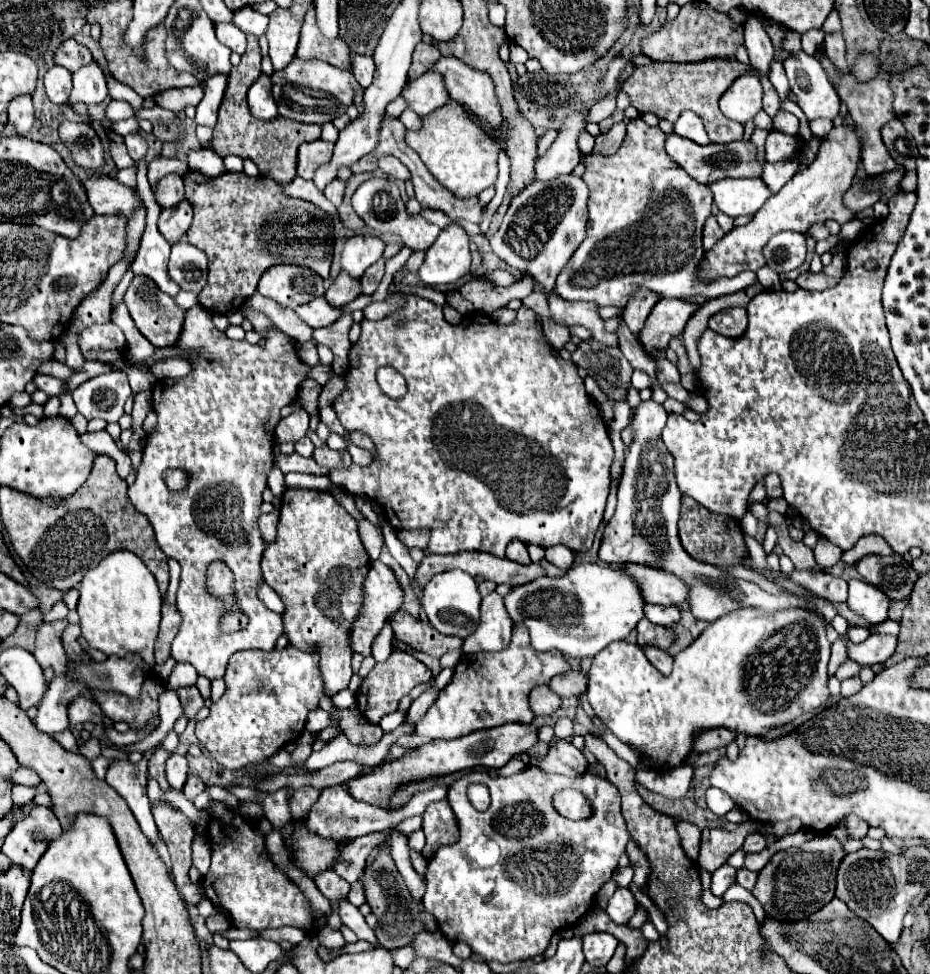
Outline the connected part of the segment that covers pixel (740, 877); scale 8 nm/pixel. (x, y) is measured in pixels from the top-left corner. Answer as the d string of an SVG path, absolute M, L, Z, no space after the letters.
M742 867L742 869L738 871L738 875L736 875L736 883L740 883L744 889L748 889L748 891L751 892L756 884L756 873Z

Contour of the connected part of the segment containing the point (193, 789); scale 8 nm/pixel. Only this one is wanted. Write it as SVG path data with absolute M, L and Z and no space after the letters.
M190 775L182 791L184 791L184 795L186 795L186 799L190 799L190 801L194 801L194 797L196 797L198 793L202 793L202 791L204 791L204 787L206 787L206 785L202 783L202 779L200 779L200 777L194 777L194 775Z

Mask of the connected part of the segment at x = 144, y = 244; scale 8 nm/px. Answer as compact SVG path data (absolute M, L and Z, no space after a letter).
M138 163L138 193L146 205L146 231L140 241L140 249L134 257L132 271L136 275L146 275L158 283L158 287L168 293L170 297L176 297L180 293L178 285L168 275L168 255L170 255L170 243L162 239L162 233L156 229L156 221L160 215L160 207L154 203L154 195L150 191L150 183L146 179L146 163Z

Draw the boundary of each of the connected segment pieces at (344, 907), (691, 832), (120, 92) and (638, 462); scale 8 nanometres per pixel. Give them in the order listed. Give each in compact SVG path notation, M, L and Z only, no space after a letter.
M342 899L342 901L338 901L338 915L340 915L342 923L344 923L346 927L350 927L350 929L358 935L358 939L364 939L364 941L368 941L368 943L372 943L372 945L378 943L374 931L366 925L366 921L364 921L364 917L360 915L358 907L354 907L352 903L348 903L346 899Z
M680 821L678 823L678 831L680 831L680 837L682 837L682 847L684 847L686 855L692 861L696 861L698 851L700 851L700 829L694 823Z
M104 71L104 74L106 75L109 95L113 99L126 101L135 110L143 108L143 98L132 88L115 80L107 71Z
M642 401L636 409L632 409L632 417L628 425L632 433L632 443L624 451L624 471L618 487L618 505L616 505L616 513L608 521L602 535L602 543L598 551L600 561L636 563L636 565L662 569L676 575L688 587L686 603L698 621L712 623L718 617L726 615L728 611L736 611L738 607L762 607L766 611L786 609L786 607L814 609L812 605L796 597L768 595L758 585L744 579L736 579L714 565L696 561L684 551L676 529L680 517L682 493L678 491L674 479L674 459L660 439L662 429L666 425L666 417L668 413L656 401Z

